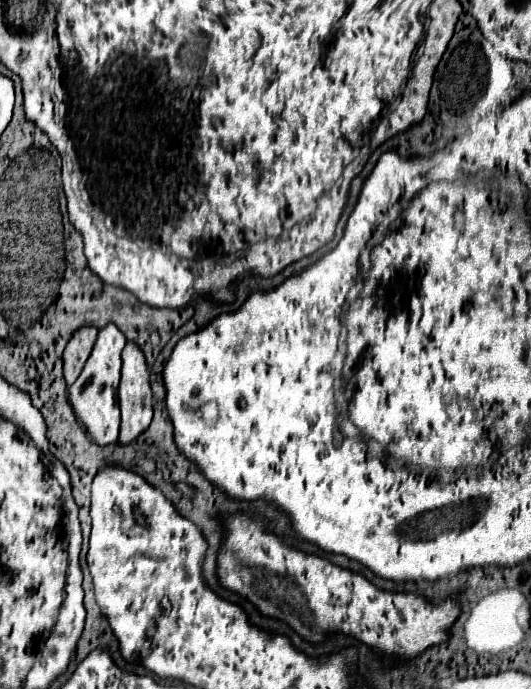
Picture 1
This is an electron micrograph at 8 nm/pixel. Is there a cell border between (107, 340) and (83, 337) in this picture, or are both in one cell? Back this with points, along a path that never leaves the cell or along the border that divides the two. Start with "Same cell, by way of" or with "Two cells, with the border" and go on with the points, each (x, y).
Two cells, with the border (69, 387), (74, 384), (80, 372), (84, 369), (86, 360), (90, 357), (97, 340), (99, 329)

